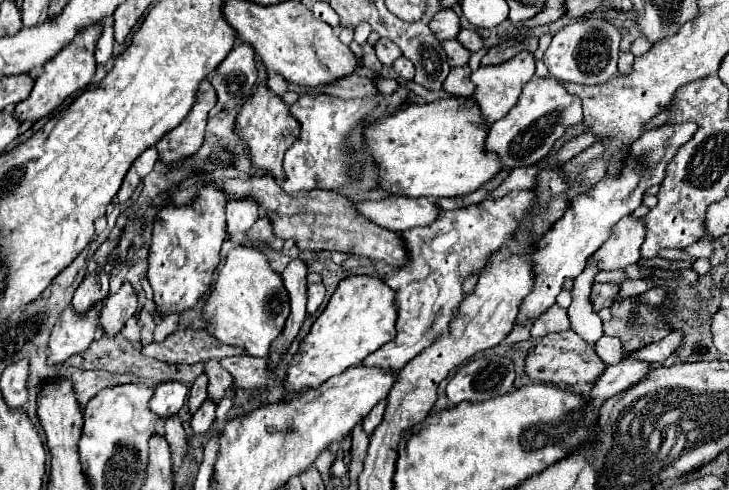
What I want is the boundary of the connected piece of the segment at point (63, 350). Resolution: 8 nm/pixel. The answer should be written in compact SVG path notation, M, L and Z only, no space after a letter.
M101 304L87 314L75 314L69 306L59 316L49 338L49 366L61 366L77 352L83 352L95 340L95 324L99 320Z

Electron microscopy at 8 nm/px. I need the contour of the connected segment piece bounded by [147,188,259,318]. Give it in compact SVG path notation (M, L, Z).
M201 188L191 206L165 206L159 210L153 222L153 240L149 254L147 278L155 292L153 302L161 318L171 312L185 312L193 308L201 296L213 284L213 272L221 262L221 246L229 236L245 234L259 218L257 204L253 200L225 200L225 194L217 188Z

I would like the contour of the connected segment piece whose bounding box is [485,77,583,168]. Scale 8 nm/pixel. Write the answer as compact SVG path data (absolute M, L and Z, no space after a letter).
M533 77L525 84L517 106L505 118L491 124L485 148L499 154L503 168L531 166L547 156L547 152L563 136L563 132L575 126L581 116L581 100L569 94L559 80Z

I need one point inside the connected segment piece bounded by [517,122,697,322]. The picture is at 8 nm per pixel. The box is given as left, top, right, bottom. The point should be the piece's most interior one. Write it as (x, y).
(564, 249)

